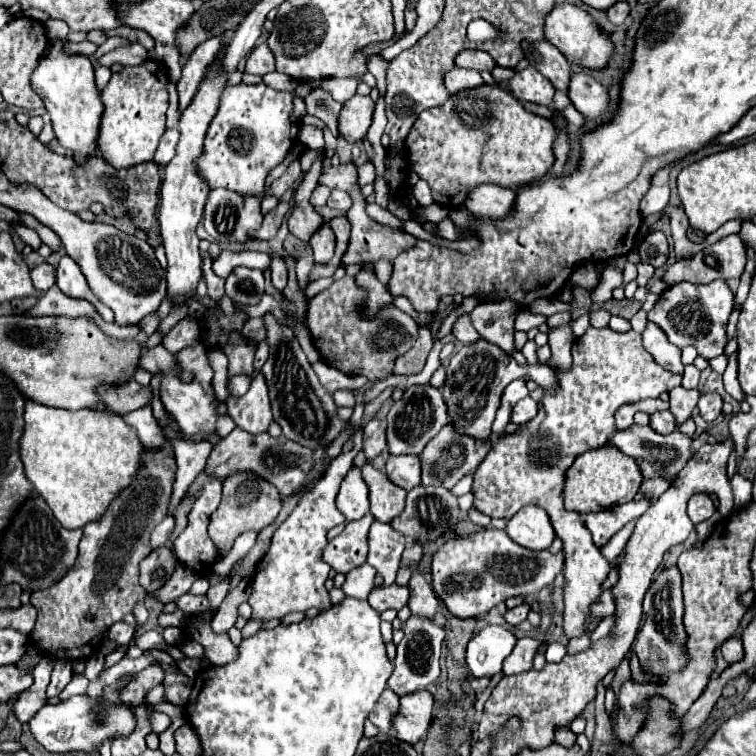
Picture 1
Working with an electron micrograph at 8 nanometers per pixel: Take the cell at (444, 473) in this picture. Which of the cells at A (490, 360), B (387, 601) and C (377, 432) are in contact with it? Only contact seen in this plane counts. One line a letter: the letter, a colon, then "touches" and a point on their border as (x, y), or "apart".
A: touches (466, 434)
B: apart
C: apart

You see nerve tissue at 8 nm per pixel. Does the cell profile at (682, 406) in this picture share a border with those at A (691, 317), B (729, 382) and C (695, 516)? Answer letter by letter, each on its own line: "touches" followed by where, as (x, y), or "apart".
A: apart
B: apart
C: apart

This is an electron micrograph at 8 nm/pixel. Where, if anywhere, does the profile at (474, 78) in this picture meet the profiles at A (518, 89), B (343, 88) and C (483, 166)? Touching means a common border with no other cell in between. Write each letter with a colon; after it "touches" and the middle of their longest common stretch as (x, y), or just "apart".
A: apart
B: apart
C: touches (467, 88)

